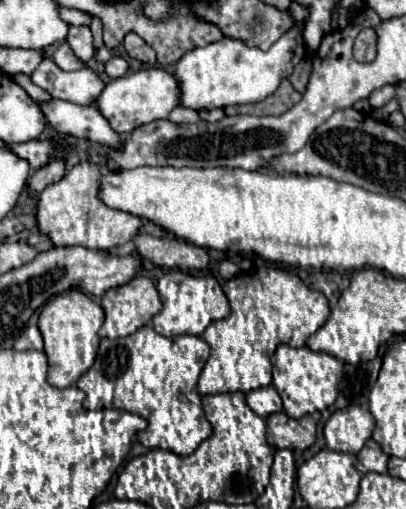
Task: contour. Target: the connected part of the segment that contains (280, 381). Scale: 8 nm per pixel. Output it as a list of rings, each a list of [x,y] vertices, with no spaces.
[[[280,344],[274,354],[274,370],[272,370],[272,384],[280,392],[284,402],[284,412],[292,418],[300,418],[304,414],[322,412],[334,404],[338,396],[338,382],[343,377],[344,362],[326,354],[314,352],[308,346],[292,348],[288,344]]]

